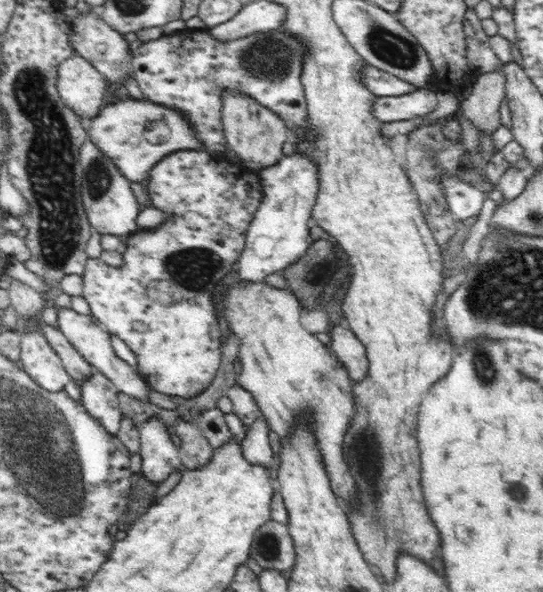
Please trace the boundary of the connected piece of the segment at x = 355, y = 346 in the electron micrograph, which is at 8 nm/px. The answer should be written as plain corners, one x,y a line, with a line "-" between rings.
333,327
330,335
330,349
335,354
337,361
343,363
351,378
351,383
355,385
366,376
368,370
365,346
354,333
345,327

